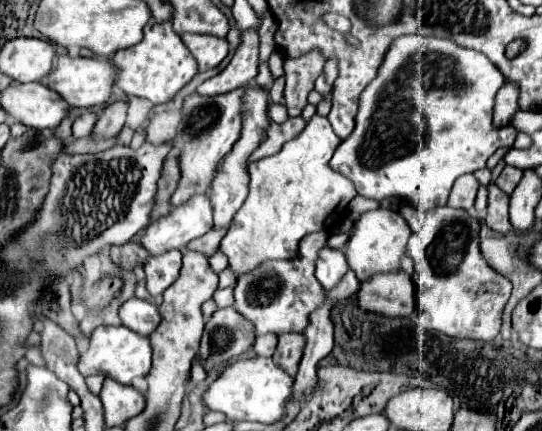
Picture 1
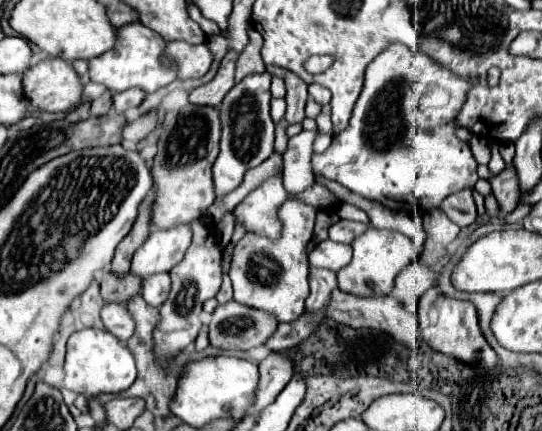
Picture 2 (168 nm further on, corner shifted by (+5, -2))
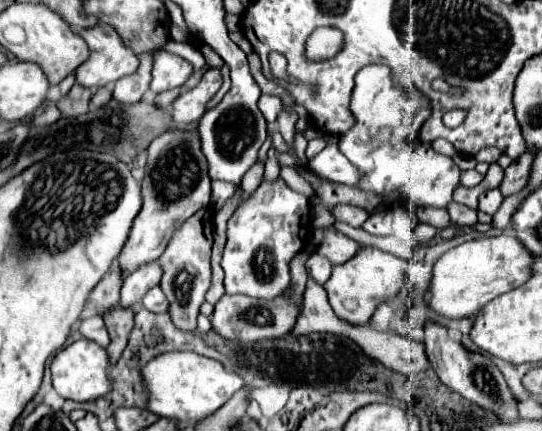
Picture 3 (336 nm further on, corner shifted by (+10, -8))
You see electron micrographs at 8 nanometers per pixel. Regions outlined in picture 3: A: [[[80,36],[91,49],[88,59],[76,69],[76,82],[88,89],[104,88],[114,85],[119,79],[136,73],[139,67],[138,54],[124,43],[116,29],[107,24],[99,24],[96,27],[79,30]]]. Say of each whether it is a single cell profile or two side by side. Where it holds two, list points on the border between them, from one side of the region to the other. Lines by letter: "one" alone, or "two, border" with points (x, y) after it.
A: one

